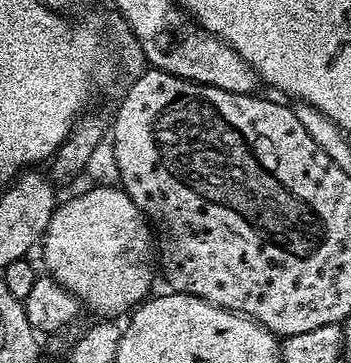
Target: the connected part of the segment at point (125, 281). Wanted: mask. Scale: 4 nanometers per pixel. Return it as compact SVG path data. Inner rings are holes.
M92 184L84 193L79 193L76 197L71 197L67 202L56 204L55 213L49 219L49 227L43 232L43 240L41 242L41 250L43 249L43 261L47 264L46 272L55 278L57 283L61 283L77 300L84 306L87 305L95 313L100 313L99 317L103 319L115 319L118 313L126 314L128 311L134 310L152 292L151 280L157 277L157 253L153 248L153 229L142 211L137 207L137 203L133 203L133 199L129 199L129 195L122 187L114 185L96 185Z

